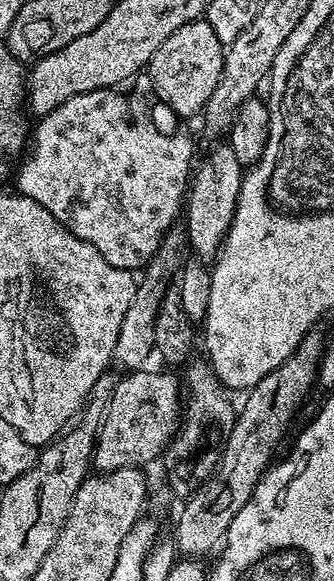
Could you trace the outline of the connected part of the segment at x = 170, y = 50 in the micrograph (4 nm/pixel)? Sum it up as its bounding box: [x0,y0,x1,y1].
[149,19,224,117]

